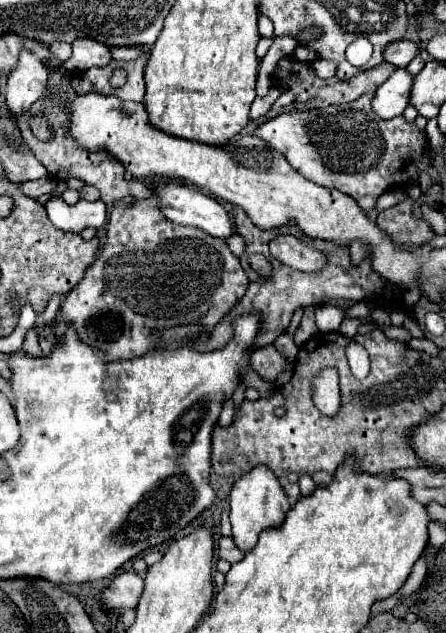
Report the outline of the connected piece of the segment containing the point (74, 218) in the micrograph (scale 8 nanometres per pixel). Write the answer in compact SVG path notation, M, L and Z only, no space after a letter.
M53 197L47 205L47 215L57 229L81 233L85 227L103 227L107 219L107 207L101 201L89 203L81 199L75 205L67 205L61 197Z

